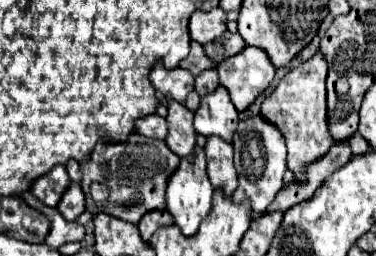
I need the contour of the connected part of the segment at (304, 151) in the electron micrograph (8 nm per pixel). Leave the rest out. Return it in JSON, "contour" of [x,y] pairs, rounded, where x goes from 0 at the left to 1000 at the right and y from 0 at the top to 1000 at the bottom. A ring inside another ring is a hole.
{"contour":[[[840,207],[824,238],[766,277],[739,340],[702,387],[691,426],[691,449],[755,527],[766,574],[766,660],[793,715],[814,715],[814,652],[862,613],[888,566],[867,449],[867,277],[872,246],[862,246],[862,223]]]}

